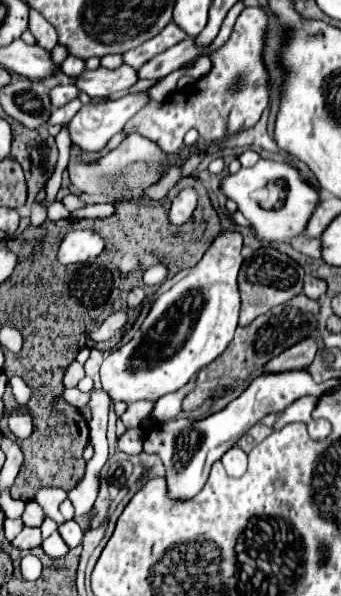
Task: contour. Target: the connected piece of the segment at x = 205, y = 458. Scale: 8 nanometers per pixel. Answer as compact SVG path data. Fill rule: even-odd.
M291 369L281 373L261 373L251 381L251 385L233 399L225 409L201 419L201 421L189 421L185 417L155 423L143 441L145 453L155 453L161 457L165 471L167 471L167 487L169 495L173 499L189 499L197 495L211 471L211 465L223 457L227 449L231 449L257 421L261 421L269 413L281 413L285 411L295 399L303 395L315 395L321 397L325 393L325 385L317 385L311 379L309 369Z

